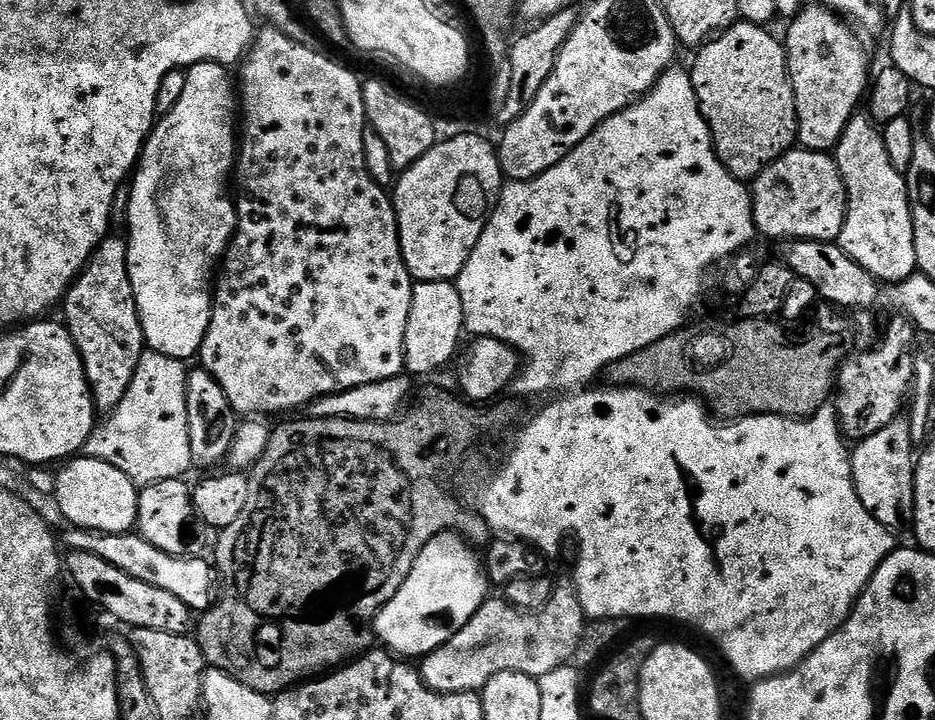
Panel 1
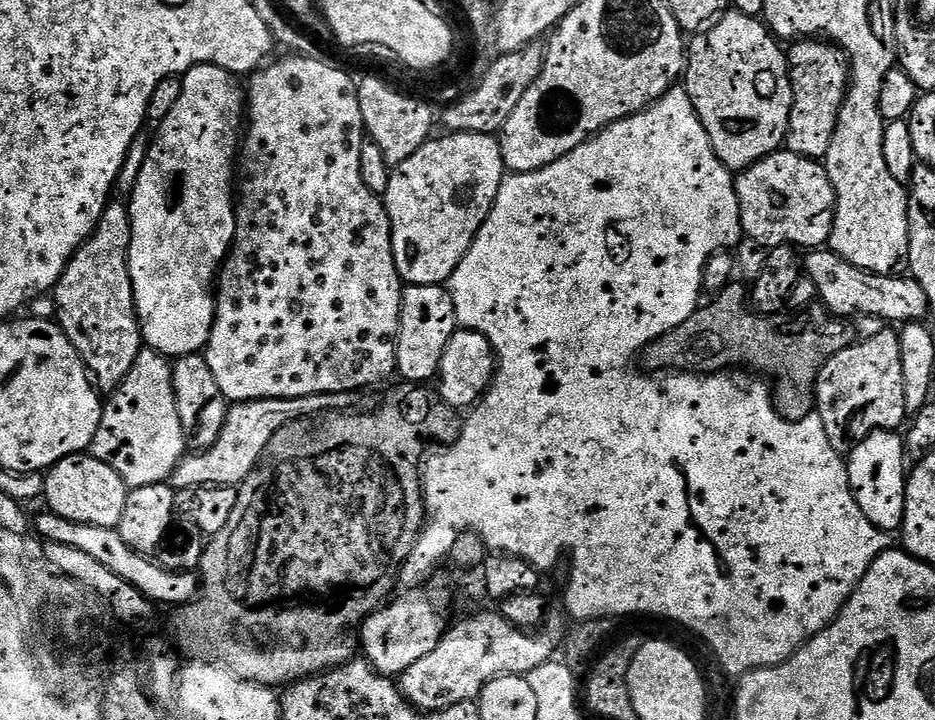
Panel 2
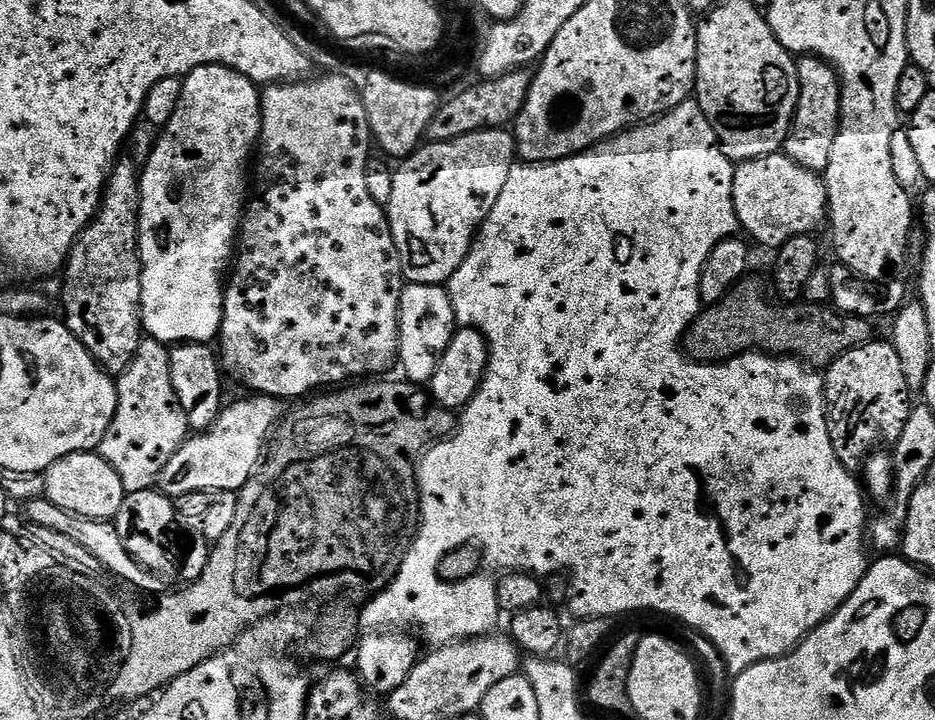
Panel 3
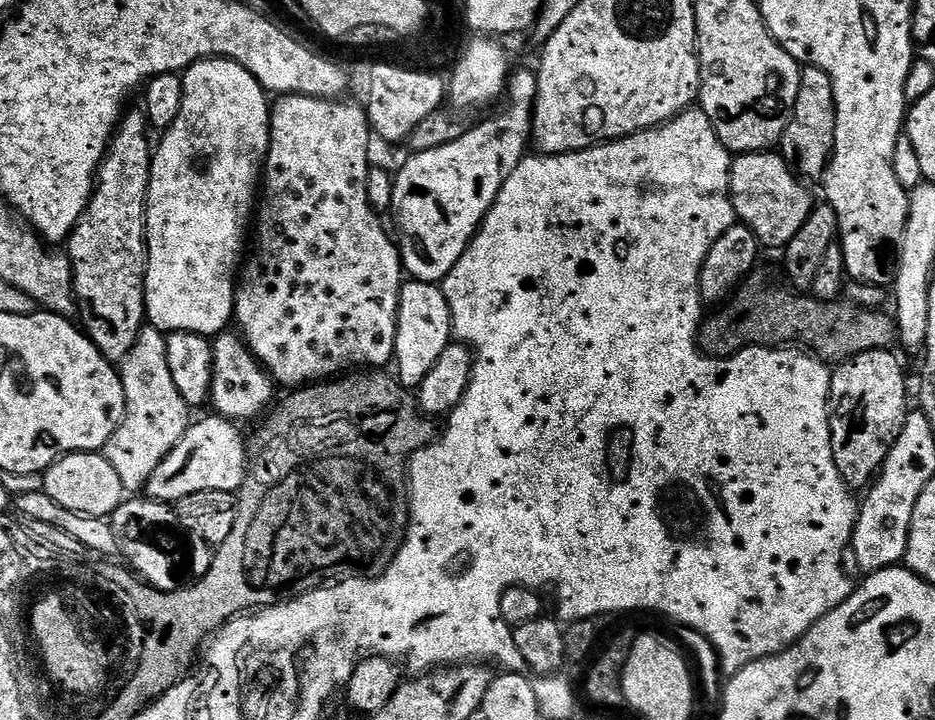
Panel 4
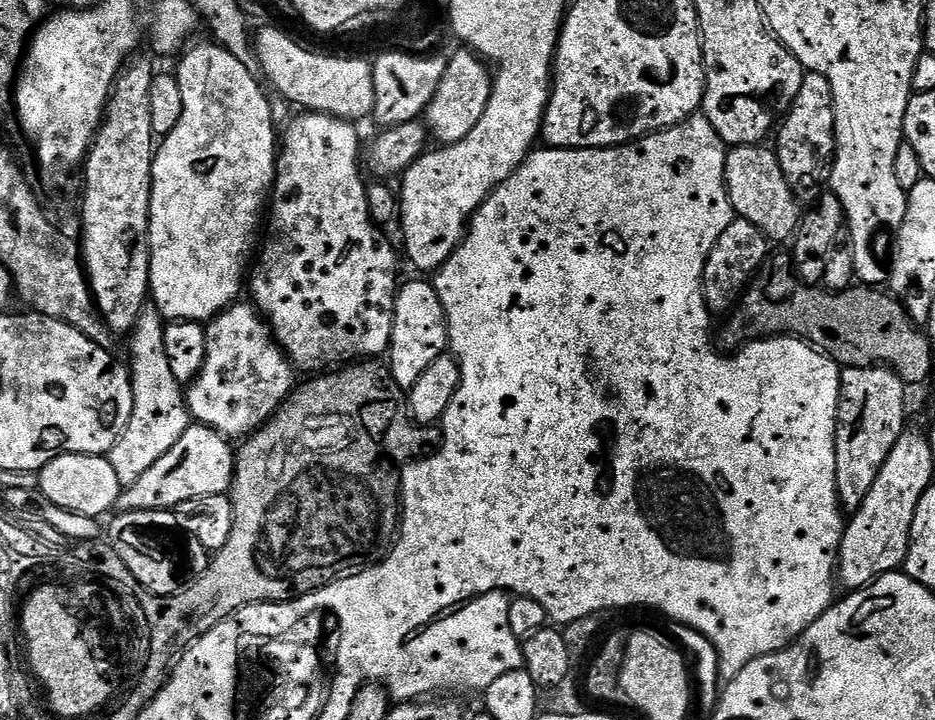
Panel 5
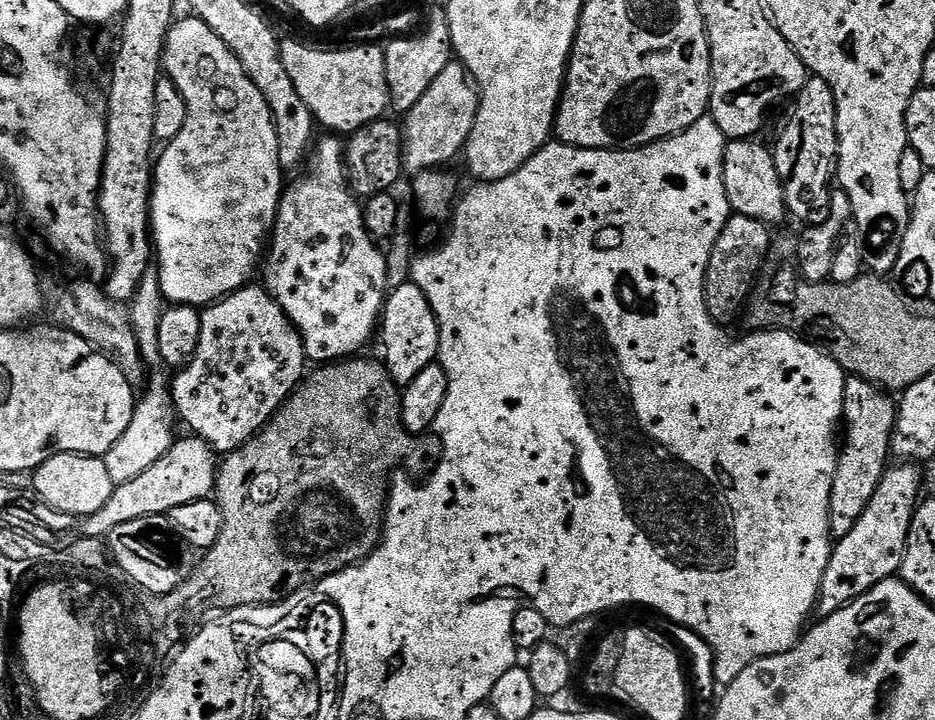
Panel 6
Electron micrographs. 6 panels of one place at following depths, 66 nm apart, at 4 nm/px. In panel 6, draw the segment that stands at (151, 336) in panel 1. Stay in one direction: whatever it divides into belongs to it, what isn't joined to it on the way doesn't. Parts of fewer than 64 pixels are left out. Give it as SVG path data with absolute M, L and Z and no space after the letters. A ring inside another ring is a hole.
M180 18L173 23L164 46L162 68L166 73L167 79L172 80L174 86L178 86L182 98L186 98L186 126L182 126L182 131L178 134L178 138L167 141L163 145L164 153L161 154L160 160L158 156L154 164L154 179L151 187L150 236L154 241L155 263L156 260L160 263L158 271L165 301L169 305L190 304L193 306L207 306L215 304L217 300L224 299L225 296L245 287L251 281L248 279L251 278L252 271L256 268L256 263L258 263L257 268L261 263L262 253L266 248L266 241L269 239L276 223L276 211L280 209L280 197L286 187L286 176L280 167L278 138L274 130L270 106L266 106L266 98L262 98L262 94L258 94L258 86L254 86L254 82L250 82L246 70L242 70L238 58L234 58L234 54L226 46L226 42L222 42L222 38L218 38L218 34L214 34L214 30L210 30L210 26L206 26L206 22L195 18L187 19L181 20Z

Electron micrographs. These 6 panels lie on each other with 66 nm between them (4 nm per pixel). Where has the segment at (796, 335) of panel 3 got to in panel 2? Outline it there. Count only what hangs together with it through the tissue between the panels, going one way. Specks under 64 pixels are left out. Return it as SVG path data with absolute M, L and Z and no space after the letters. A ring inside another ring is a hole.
M739 282L728 284L709 300L712 301L697 308L682 326L659 336L644 349L643 367L697 374L751 370L765 377L773 376L777 380L774 403L780 415L788 420L805 420L813 415L817 407L815 390L820 372L830 358L853 343L852 328L848 325L851 323L823 306L809 306L792 314L796 316L762 316L750 307L749 289Z

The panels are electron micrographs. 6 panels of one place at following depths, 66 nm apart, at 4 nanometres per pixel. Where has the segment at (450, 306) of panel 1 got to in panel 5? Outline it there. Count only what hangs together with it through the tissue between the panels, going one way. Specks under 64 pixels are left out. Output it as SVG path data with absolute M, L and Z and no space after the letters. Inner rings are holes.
M416 278L420 280L408 280L399 285L396 293L396 305L394 306L394 326L392 327L392 346L390 349L390 367L392 377L398 387L411 390L414 382L418 382L418 378L422 378L422 374L426 374L426 369L430 366L430 362L434 362L434 358L445 355L449 351L448 346L448 323L446 322L446 314L442 310L442 302L436 293L435 283L426 281L424 278Z

